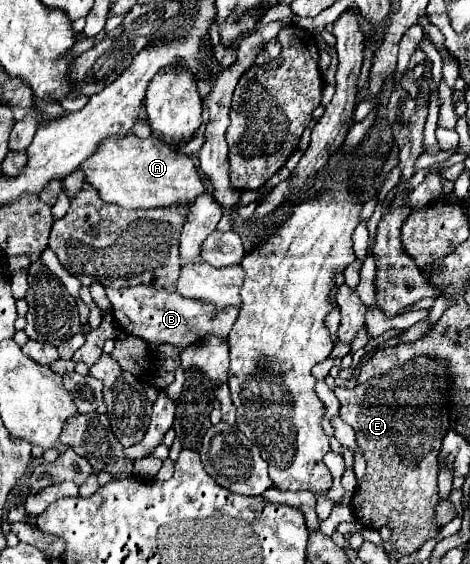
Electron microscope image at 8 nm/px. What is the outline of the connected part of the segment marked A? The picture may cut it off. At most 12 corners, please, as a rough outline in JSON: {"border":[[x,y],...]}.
{"border":[[107,137],[77,169],[125,209],[205,191],[193,159],[155,137]]}

